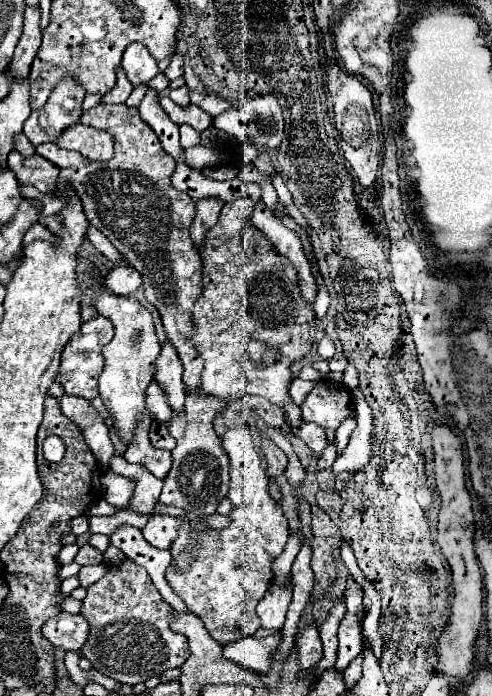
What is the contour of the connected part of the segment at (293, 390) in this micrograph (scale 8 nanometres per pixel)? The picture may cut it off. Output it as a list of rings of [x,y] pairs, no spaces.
[[[293,379],[293,383],[291,383],[291,387],[289,387],[289,395],[293,397],[293,402],[296,405],[301,405],[305,399],[305,395],[311,391],[311,387],[313,387],[315,383],[313,381],[303,381],[303,379]]]

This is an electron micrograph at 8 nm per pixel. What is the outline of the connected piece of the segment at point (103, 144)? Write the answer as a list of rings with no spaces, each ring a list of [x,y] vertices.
[[[73,125],[67,127],[59,139],[57,145],[63,149],[71,149],[71,151],[79,151],[85,157],[93,159],[93,161],[105,161],[113,157],[113,139],[107,131],[99,131],[87,125]]]

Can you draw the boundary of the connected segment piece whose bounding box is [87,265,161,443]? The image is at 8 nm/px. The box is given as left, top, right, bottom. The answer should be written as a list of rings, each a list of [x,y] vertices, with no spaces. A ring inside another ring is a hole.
[[[89,265],[87,277],[89,281],[97,281],[101,289],[97,291],[93,299],[93,307],[99,315],[111,319],[115,327],[115,339],[103,347],[105,367],[99,377],[99,395],[103,403],[107,405],[109,413],[117,421],[115,427],[119,429],[119,435],[125,443],[133,439],[133,429],[137,423],[137,415],[147,413],[145,411],[145,387],[153,381],[155,375],[155,359],[161,351],[159,339],[155,335],[155,327],[151,321],[151,313],[133,297],[119,297],[105,289],[105,277],[111,269],[107,265]]]

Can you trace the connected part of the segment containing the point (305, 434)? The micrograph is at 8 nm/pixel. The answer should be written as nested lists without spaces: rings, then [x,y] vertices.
[[[301,423],[301,427],[295,431],[297,437],[301,437],[313,451],[323,451],[327,447],[327,435],[325,429],[315,423]]]

